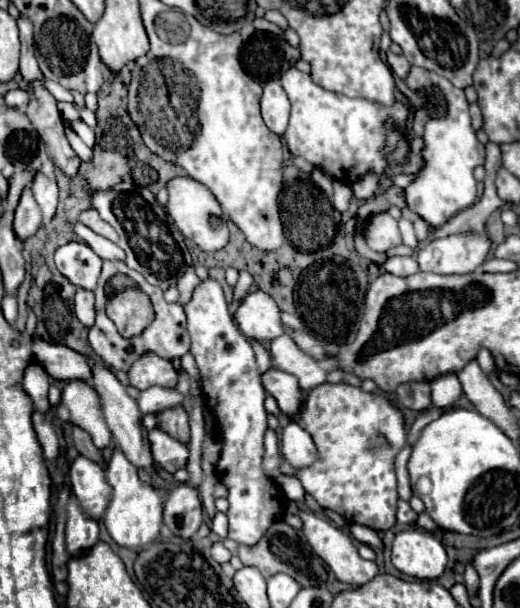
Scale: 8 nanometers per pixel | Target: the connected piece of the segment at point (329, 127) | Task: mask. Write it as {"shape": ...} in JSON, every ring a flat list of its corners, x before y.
{"shape":[[289,68,281,76,281,86,285,88,291,102,291,118,283,138,287,140,289,152,293,156,303,156,313,166,341,182,353,182,367,172,381,174,389,162,405,160,409,150,405,140,391,156,381,152,385,140,385,120,393,118,399,132,405,128,407,108,401,102,395,102,391,108,383,108,363,98,347,98,343,94,323,90,311,80,309,74,299,72,297,68]]}

